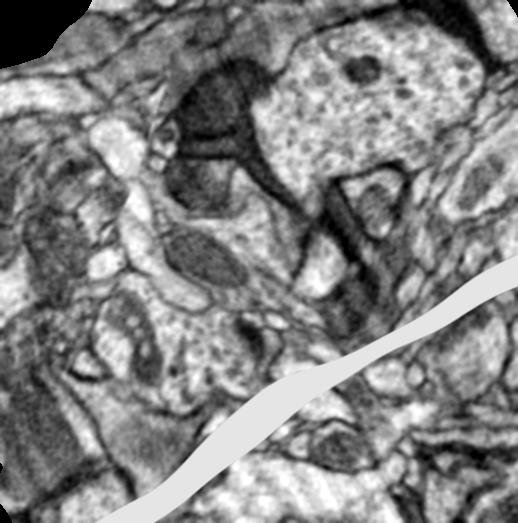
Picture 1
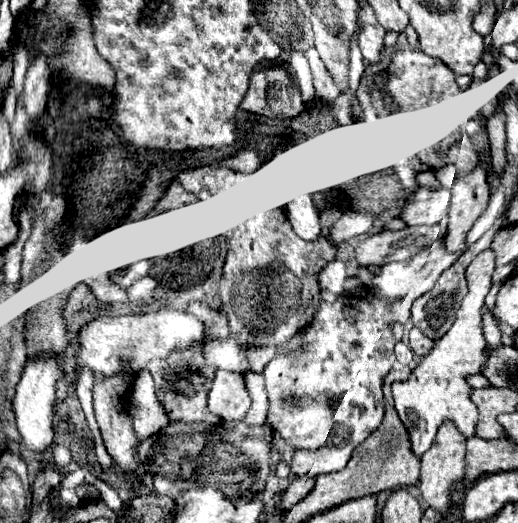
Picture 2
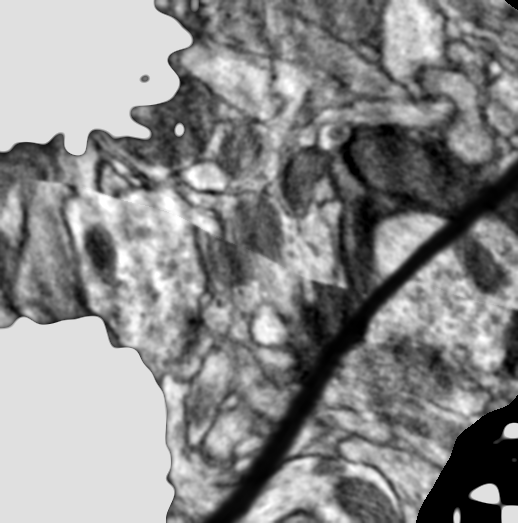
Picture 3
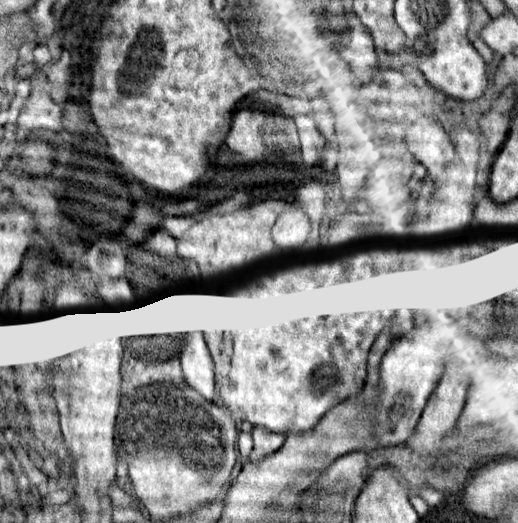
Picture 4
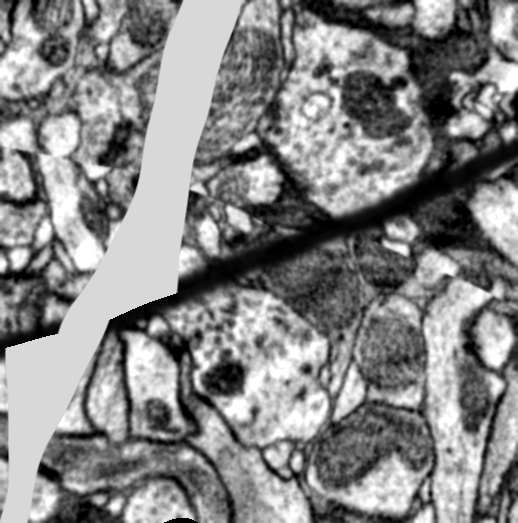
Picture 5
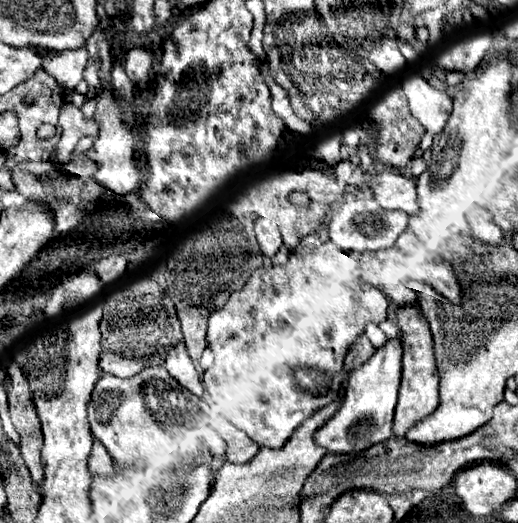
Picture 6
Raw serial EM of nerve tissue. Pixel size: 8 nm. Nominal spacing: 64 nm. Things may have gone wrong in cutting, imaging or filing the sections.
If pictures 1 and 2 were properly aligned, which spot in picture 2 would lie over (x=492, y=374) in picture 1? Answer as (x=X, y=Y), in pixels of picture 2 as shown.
(x=449, y=79)

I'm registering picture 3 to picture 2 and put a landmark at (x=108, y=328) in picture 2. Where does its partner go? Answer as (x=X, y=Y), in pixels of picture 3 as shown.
(x=294, y=106)

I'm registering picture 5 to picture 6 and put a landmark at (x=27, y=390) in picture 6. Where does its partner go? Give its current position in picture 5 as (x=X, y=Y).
(x=494, y=432)

